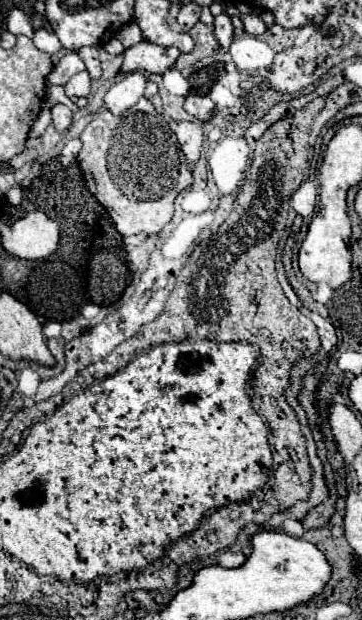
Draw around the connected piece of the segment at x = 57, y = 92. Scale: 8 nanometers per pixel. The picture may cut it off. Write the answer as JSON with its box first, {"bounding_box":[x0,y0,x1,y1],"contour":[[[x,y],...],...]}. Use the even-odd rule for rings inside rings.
{"bounding_box":[42,85,78,111],"contour":[[[62,85],[46,87],[46,97],[44,97],[42,111],[48,111],[54,103],[64,103],[64,105],[68,105],[72,111],[78,111],[78,109],[76,109],[76,105],[66,97],[66,93],[64,93],[64,87],[62,87]]]}

